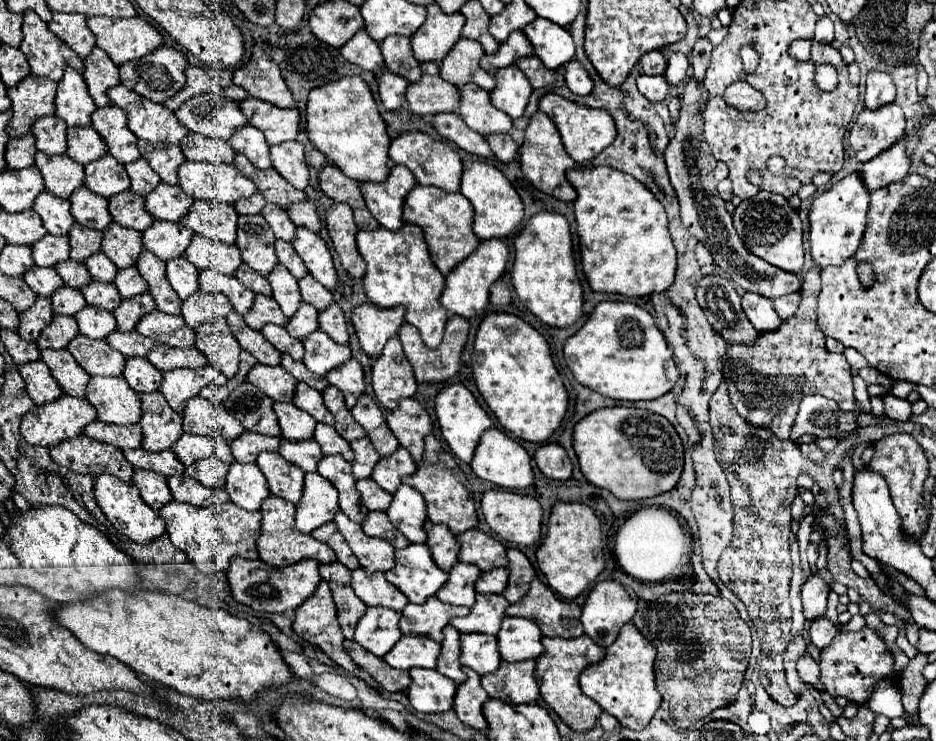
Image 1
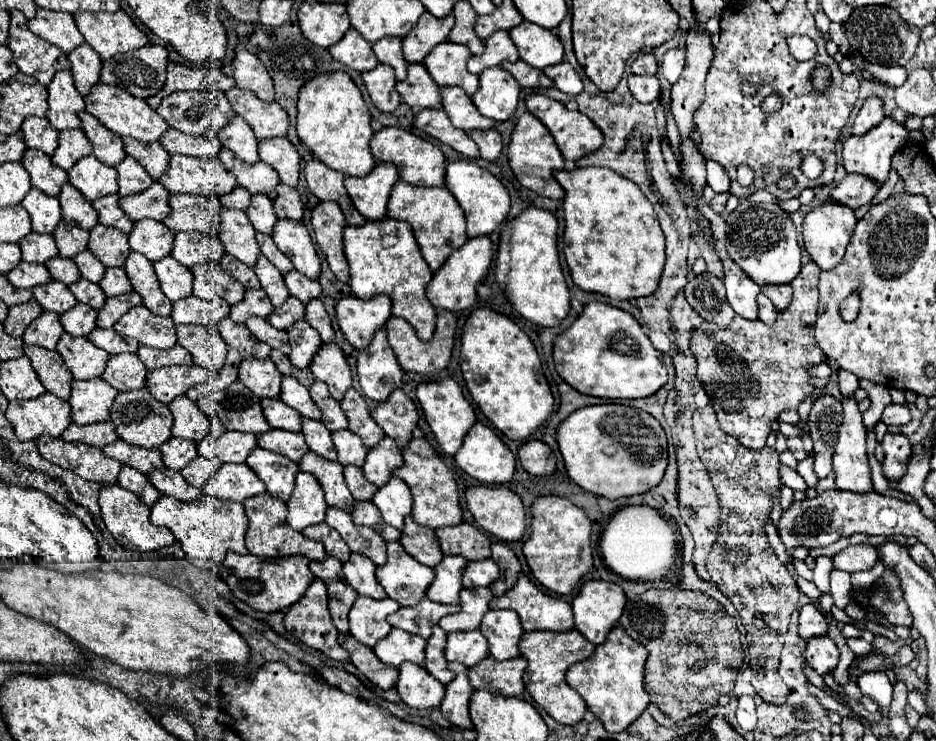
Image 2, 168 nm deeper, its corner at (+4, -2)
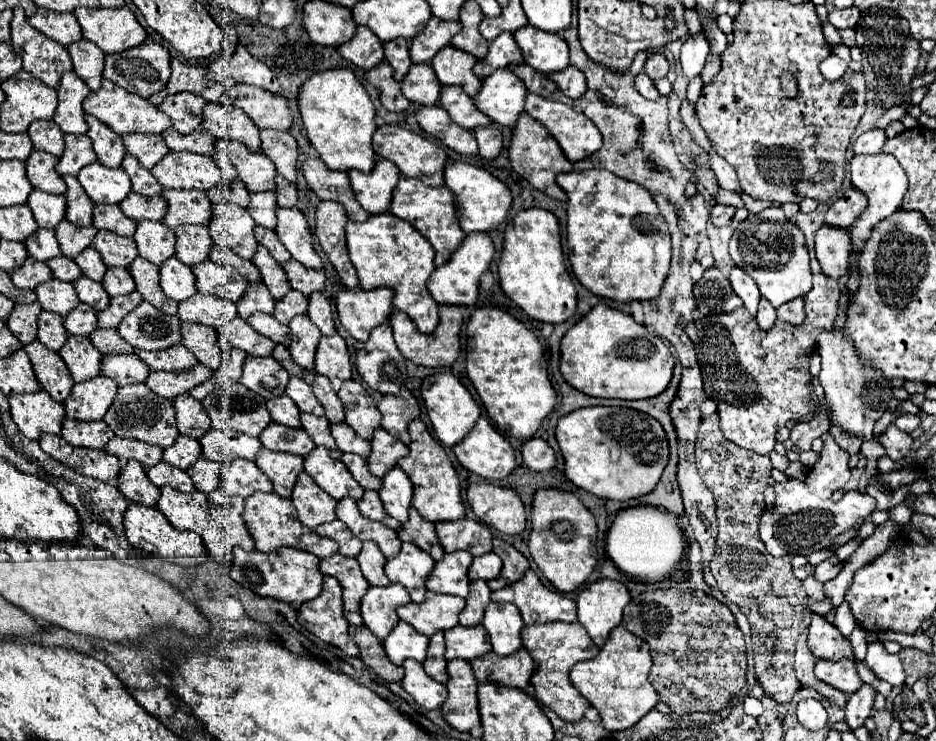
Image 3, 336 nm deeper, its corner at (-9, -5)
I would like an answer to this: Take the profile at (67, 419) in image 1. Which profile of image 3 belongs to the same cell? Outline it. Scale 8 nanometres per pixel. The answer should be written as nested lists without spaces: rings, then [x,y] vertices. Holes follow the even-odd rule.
[[[37,391],[9,395],[9,407],[13,421],[27,439],[39,439],[41,433],[61,433],[61,419],[65,417],[65,411],[49,393]]]

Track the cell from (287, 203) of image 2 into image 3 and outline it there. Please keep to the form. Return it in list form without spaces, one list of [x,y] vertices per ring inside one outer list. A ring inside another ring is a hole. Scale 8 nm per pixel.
[[[281,175],[275,177],[275,197],[277,197],[277,205],[279,207],[295,207],[297,205],[297,187],[293,183],[289,183],[287,179],[283,179]]]

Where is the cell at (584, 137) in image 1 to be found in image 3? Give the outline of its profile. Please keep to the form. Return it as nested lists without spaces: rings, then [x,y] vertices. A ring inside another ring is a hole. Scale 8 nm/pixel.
[[[529,93],[525,97],[525,113],[529,113],[533,119],[537,119],[541,125],[545,125],[545,129],[559,143],[559,147],[563,149],[565,157],[571,163],[589,157],[591,153],[595,153],[603,145],[603,137],[597,131],[597,127],[589,121],[589,117],[585,117],[581,111],[575,111],[575,109],[563,105],[563,103],[557,103],[557,101],[551,101],[551,99]]]

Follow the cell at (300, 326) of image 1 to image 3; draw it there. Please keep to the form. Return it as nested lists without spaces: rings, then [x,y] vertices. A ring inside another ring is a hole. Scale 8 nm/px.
[[[291,289],[283,299],[279,299],[279,301],[275,303],[275,313],[273,313],[273,317],[275,317],[279,323],[287,325],[295,315],[303,315],[303,313],[305,313],[305,307],[307,307],[307,297],[301,295],[299,291],[293,291],[293,289]]]

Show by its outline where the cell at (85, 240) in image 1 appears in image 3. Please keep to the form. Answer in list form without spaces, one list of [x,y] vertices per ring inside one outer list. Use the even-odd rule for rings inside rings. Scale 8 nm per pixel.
[[[65,219],[55,227],[55,237],[59,241],[59,249],[69,259],[75,259],[83,249],[87,249],[91,245],[95,233],[97,233],[97,229],[93,225],[77,227]]]

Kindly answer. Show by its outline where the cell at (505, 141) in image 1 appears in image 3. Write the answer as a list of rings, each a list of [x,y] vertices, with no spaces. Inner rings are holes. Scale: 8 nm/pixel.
[[[487,125],[487,127],[477,127],[473,129],[473,135],[479,143],[479,155],[483,159],[495,159],[503,147],[503,135],[497,125]]]

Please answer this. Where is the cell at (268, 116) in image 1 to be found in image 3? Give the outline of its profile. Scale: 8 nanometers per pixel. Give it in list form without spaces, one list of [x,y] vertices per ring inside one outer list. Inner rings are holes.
[[[237,83],[227,93],[229,101],[243,109],[259,129],[277,129],[287,131],[293,123],[291,109],[283,95],[261,91],[253,85]]]

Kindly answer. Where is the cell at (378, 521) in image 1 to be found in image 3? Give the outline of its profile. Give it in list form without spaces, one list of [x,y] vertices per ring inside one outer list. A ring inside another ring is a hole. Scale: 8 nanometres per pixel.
[[[365,491],[363,497],[357,501],[357,505],[359,505],[359,511],[361,511],[365,517],[369,517],[369,519],[373,519],[373,521],[381,521],[381,523],[385,523],[387,527],[391,527],[391,529],[395,529],[395,531],[401,527],[399,521],[395,521],[393,517],[387,515],[387,511],[383,509],[383,503],[381,503],[377,491]]]

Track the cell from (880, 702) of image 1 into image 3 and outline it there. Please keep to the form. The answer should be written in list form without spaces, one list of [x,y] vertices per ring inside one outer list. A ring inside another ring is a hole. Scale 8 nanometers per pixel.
[[[877,639],[867,645],[865,665],[883,681],[889,681],[893,687],[905,683],[905,671],[899,655],[893,655],[885,649],[885,645]]]

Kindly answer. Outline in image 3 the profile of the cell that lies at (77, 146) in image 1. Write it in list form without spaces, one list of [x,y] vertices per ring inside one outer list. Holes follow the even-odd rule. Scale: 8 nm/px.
[[[65,135],[65,151],[55,169],[59,175],[77,175],[85,165],[97,161],[87,135]]]

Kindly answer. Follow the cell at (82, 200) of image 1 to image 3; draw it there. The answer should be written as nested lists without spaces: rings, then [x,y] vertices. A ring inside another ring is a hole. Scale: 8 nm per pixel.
[[[65,175],[63,179],[65,179],[65,183],[67,183],[67,193],[65,193],[67,211],[65,211],[65,219],[71,221],[71,223],[77,225],[77,227],[87,227],[87,225],[91,225],[93,201],[87,197],[85,189],[81,187],[81,183],[79,183],[75,177]]]

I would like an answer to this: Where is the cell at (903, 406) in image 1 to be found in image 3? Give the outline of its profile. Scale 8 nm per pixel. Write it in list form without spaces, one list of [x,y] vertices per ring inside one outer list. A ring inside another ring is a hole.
[[[901,413],[897,419],[895,419],[895,425],[905,431],[905,433],[911,433],[919,427],[919,417],[917,415],[911,415],[911,413]]]

